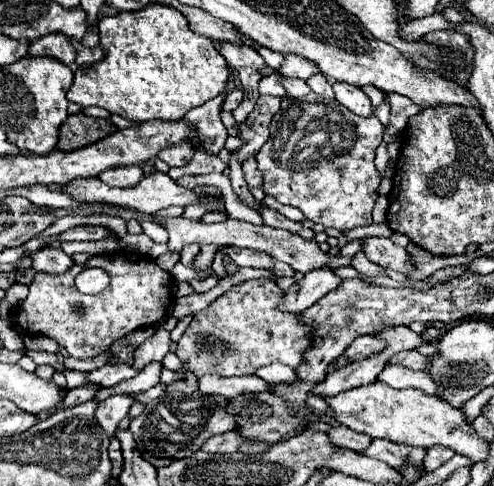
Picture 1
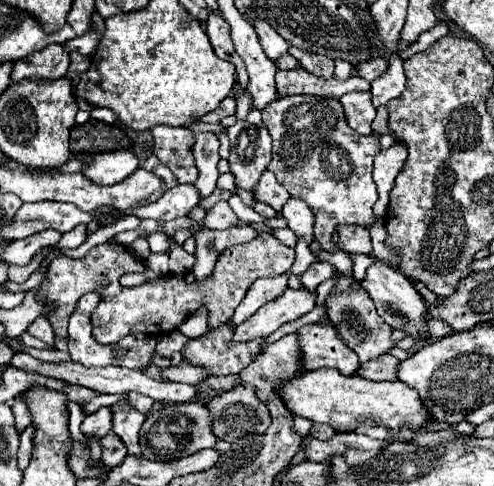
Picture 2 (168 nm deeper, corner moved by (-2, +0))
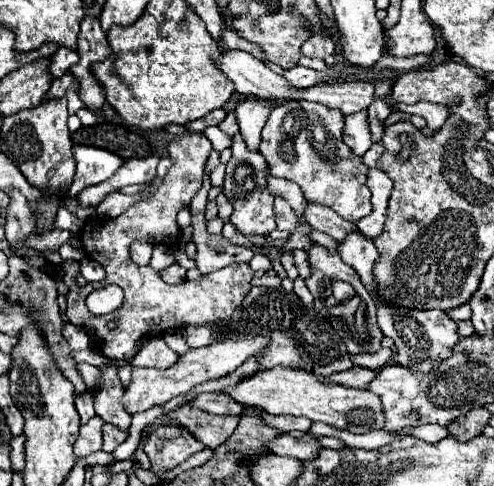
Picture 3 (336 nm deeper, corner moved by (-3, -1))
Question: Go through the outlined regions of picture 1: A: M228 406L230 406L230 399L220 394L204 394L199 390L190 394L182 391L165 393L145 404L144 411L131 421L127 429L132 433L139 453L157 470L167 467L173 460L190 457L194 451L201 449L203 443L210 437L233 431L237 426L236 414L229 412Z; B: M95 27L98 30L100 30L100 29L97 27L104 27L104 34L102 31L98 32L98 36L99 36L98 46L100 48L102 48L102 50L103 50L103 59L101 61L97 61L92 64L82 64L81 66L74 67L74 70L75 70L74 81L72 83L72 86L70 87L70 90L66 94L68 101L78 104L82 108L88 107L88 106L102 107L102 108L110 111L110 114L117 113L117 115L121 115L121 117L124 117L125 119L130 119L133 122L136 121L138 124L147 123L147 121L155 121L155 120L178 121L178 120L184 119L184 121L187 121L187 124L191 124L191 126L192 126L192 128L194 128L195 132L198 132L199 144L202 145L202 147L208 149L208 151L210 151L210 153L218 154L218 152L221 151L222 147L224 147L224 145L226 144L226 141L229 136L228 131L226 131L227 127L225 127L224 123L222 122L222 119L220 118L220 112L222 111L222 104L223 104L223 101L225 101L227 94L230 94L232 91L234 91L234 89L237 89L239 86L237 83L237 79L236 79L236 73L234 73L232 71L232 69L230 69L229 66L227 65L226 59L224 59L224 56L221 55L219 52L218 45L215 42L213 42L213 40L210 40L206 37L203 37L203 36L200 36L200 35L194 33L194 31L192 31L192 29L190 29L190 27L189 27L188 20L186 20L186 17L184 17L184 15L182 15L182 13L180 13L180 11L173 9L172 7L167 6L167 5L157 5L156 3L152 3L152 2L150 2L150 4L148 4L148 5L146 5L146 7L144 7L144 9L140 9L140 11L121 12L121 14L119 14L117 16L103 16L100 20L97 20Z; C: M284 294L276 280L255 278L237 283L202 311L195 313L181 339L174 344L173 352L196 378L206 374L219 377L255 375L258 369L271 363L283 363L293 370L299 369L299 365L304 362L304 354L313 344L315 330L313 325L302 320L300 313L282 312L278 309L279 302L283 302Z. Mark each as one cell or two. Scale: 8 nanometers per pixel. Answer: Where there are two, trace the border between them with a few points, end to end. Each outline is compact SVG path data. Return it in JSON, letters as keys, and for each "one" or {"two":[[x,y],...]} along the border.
{"A":"one","B":{"two":[[233,72],[219,93],[204,103],[194,106],[183,118]]},"C":"one"}

